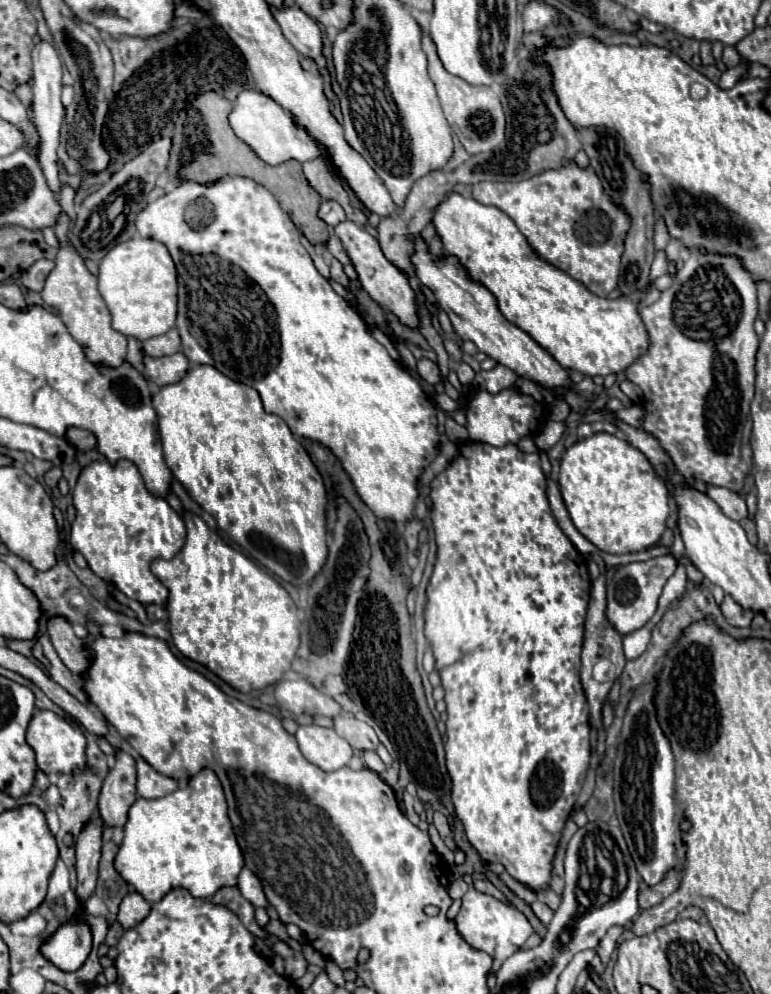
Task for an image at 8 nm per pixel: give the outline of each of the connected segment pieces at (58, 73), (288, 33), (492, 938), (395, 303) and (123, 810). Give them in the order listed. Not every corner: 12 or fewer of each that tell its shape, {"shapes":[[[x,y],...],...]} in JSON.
{"shapes":[[[50,42],[32,50],[34,122],[48,186],[60,192],[62,62]],[[272,8],[288,42],[318,68],[322,30],[294,8]],[[470,888],[456,916],[496,972],[534,932],[520,910]],[[354,222],[334,226],[362,288],[418,328],[416,292],[378,240]],[[124,750],[98,800],[108,826],[124,826],[136,800],[136,766]]]}

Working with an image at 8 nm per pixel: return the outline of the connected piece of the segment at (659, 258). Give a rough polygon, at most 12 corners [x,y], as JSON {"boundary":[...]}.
{"boundary":[[658,250],[650,268],[648,282],[666,274],[666,252]]}

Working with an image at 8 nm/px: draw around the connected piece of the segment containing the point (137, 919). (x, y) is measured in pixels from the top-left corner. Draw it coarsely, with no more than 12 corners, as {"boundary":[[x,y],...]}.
{"boundary":[[138,892],[120,904],[118,922],[124,930],[140,924],[150,904]]}

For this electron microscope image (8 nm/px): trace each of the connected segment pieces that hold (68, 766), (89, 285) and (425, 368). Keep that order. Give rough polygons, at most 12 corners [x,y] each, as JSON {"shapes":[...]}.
{"shapes":[[[38,710],[28,744],[46,774],[86,768],[78,726]],[[56,226],[60,252],[42,298],[92,364],[126,362],[98,280]],[[418,360],[418,374],[428,384],[438,384],[438,366],[432,360]]]}

